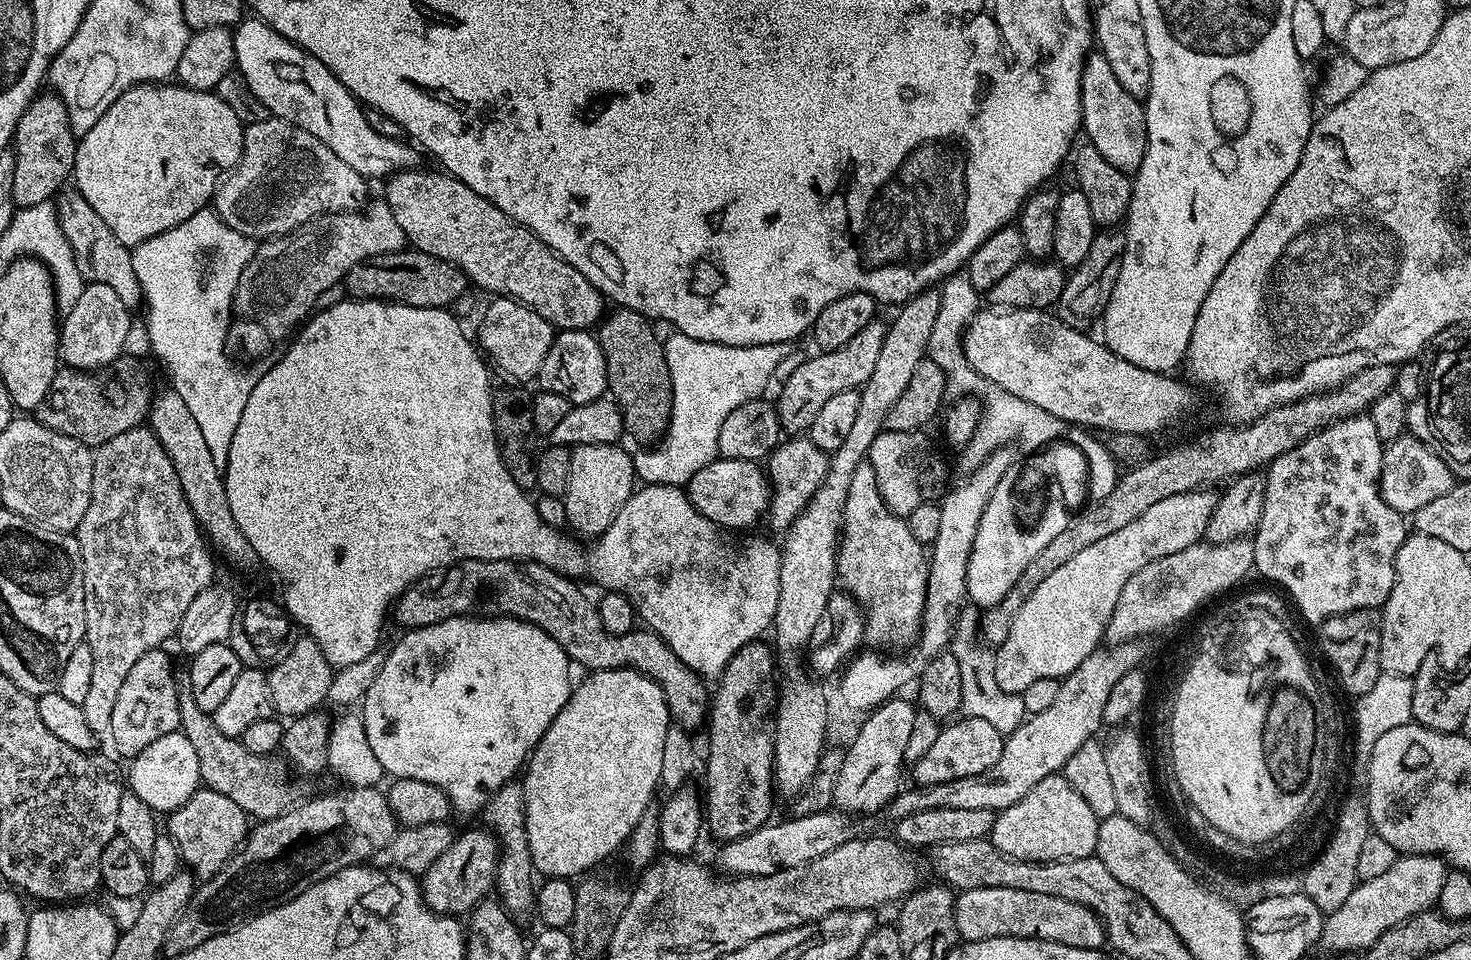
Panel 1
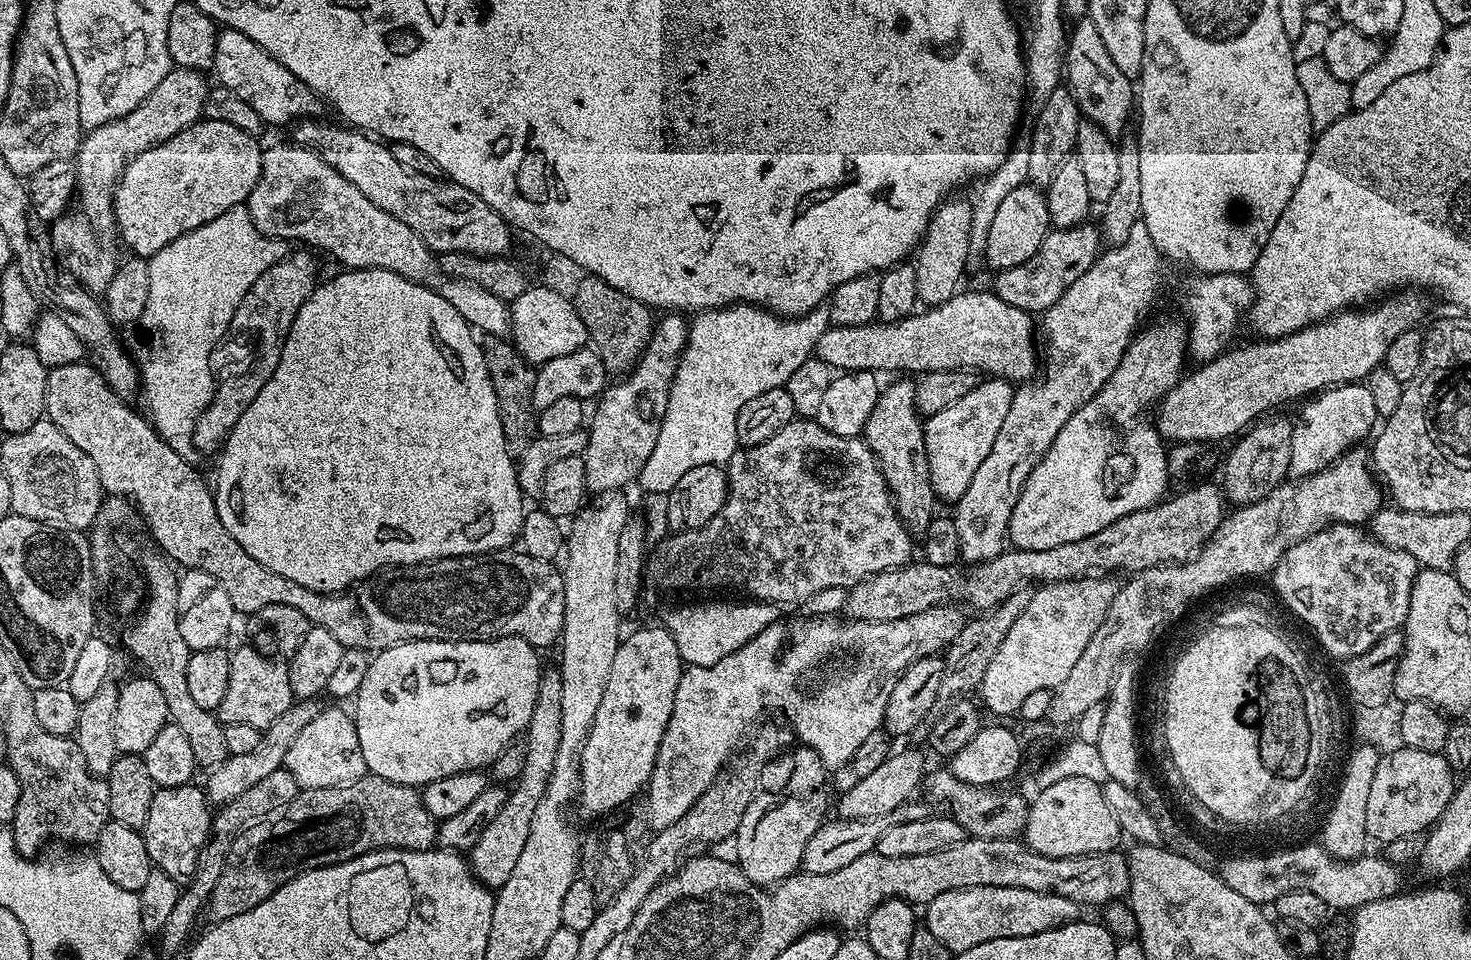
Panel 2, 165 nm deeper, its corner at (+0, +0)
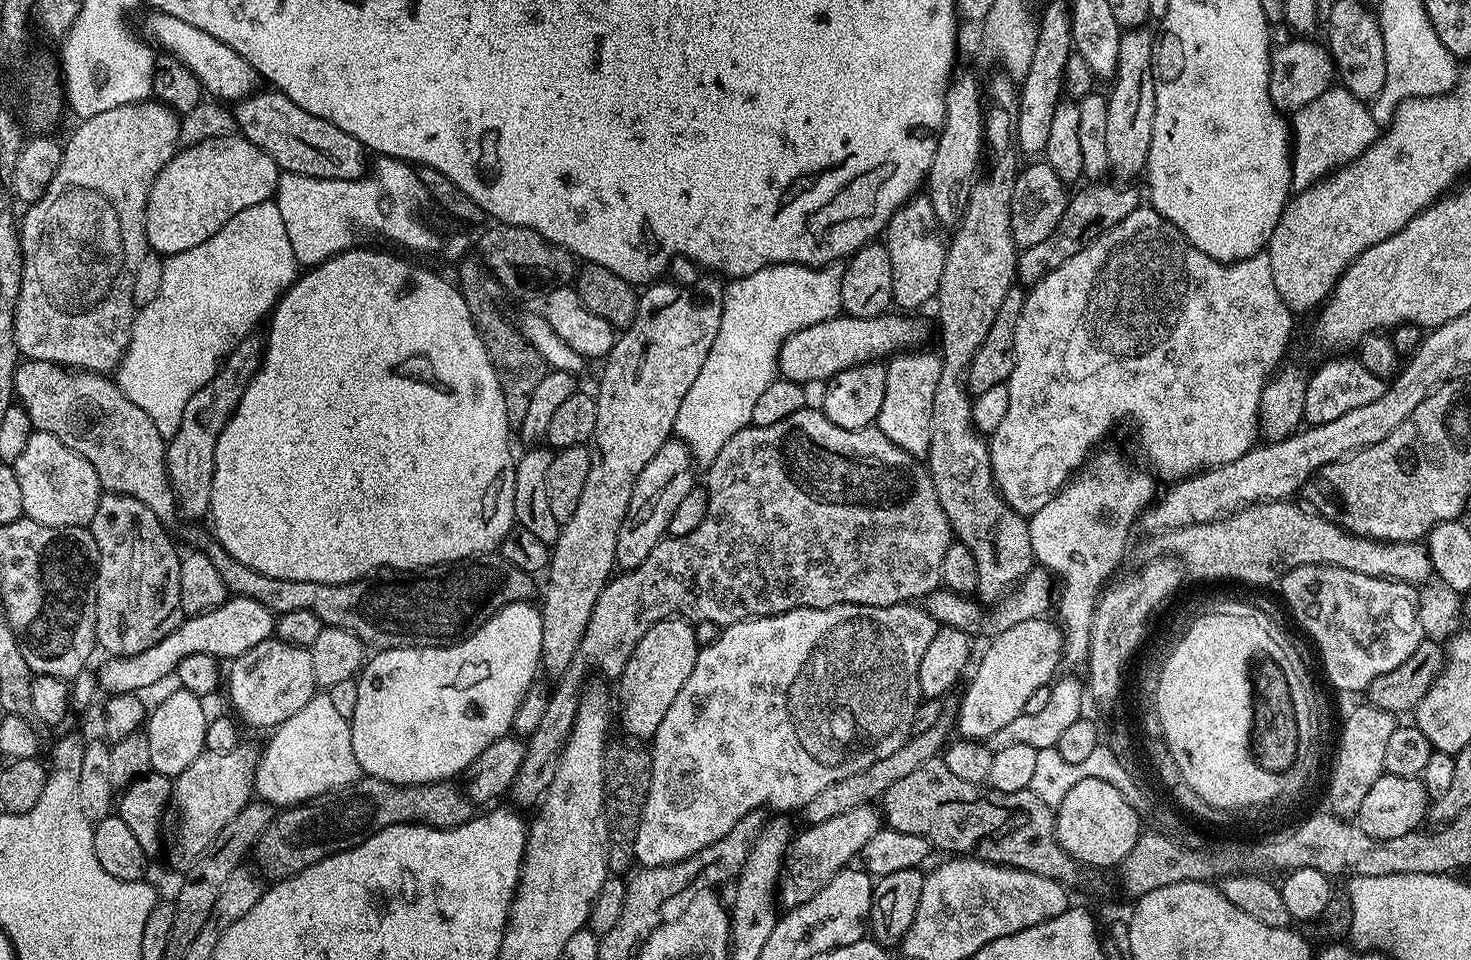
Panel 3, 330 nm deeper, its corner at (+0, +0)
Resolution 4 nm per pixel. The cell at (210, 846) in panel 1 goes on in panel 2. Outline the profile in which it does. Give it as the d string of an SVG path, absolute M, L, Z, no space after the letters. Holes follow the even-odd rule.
M189 782L173 788L157 788L150 802L150 814L146 814L142 829L146 854L150 854L153 865L159 871L170 874L170 878L174 878L174 882L181 886L186 886L192 880L214 815L205 789L195 788L194 785Z

